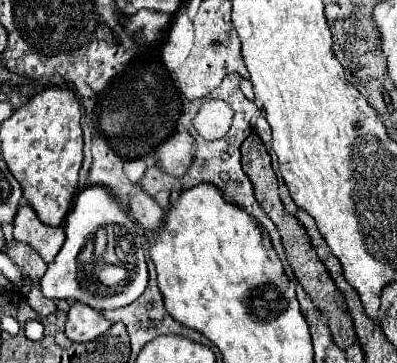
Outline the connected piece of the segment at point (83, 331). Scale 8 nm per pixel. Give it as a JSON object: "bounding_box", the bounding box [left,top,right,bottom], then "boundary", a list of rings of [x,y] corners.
{"bounding_box":[65,302,111,342],"boundary":[[[75,302],[67,316],[65,334],[71,342],[91,342],[109,330],[111,322],[103,314],[87,304]]]}

